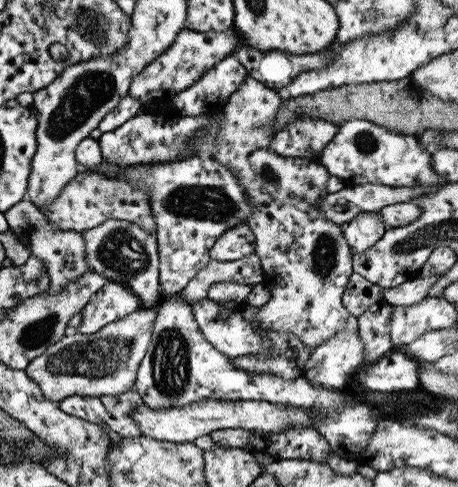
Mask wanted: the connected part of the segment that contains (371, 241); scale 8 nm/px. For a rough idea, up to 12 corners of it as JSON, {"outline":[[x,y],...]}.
{"outline":[[364,211],[342,229],[353,253],[382,238],[387,226],[379,212]]}

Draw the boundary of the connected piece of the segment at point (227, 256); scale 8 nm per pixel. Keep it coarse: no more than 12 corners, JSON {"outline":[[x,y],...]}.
{"outline":[[247,223],[226,229],[210,249],[217,261],[255,252]]}

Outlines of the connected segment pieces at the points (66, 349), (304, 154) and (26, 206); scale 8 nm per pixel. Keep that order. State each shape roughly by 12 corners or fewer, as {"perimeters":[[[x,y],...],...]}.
{"perimeters":[[[158,307],[66,335],[25,371],[45,400],[134,389]],[[315,117],[289,122],[270,148],[319,162],[339,125]],[[24,198],[5,212],[11,235],[43,260],[47,295],[87,272],[83,233],[64,231]]]}

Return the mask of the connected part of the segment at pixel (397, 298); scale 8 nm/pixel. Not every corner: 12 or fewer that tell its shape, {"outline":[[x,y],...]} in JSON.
{"outline":[[416,278],[382,289],[392,306],[414,306],[428,298],[440,278]]}

